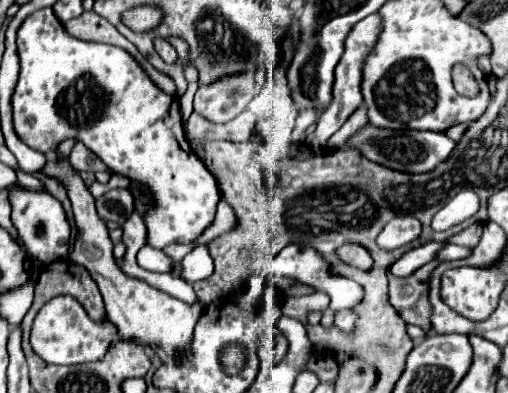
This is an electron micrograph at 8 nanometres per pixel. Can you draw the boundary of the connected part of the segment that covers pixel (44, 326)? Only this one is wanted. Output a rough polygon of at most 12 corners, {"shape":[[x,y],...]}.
{"shape":[[72,296],[34,318],[32,350],[50,364],[94,362],[122,340]]}

